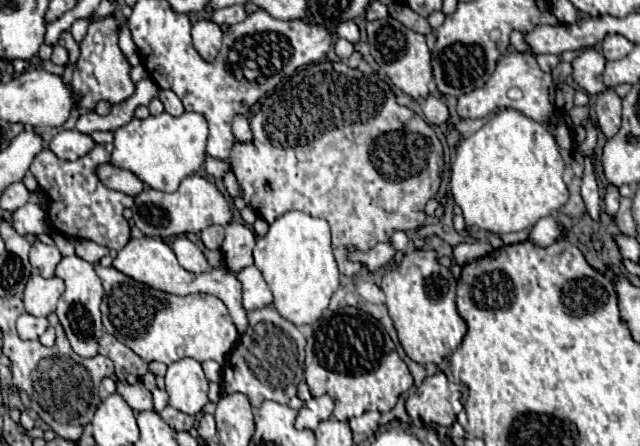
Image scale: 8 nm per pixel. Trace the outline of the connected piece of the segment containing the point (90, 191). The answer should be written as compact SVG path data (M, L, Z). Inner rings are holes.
M54 128L43 135L44 148L30 166L30 172L36 176L40 190L48 196L50 224L58 232L62 232L70 238L84 238L84 240L92 240L100 246L106 246L110 250L112 248L122 250L130 240L130 226L128 226L128 220L122 216L122 212L124 212L124 208L134 206L134 198L106 188L96 176L96 168L100 164L110 162L112 144L96 144L94 150L90 150L86 156L78 158L76 162L62 162L48 148L49 142L58 132L58 128Z

